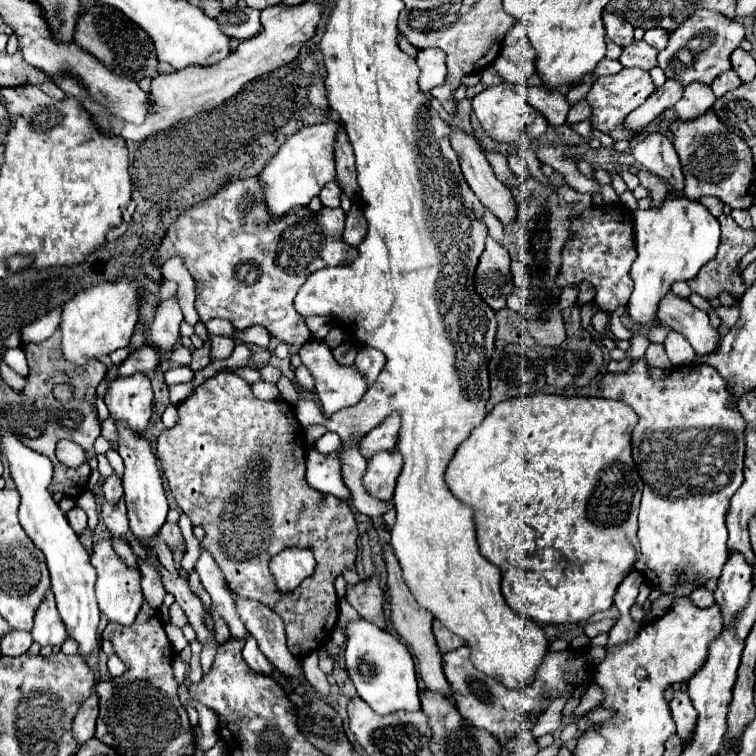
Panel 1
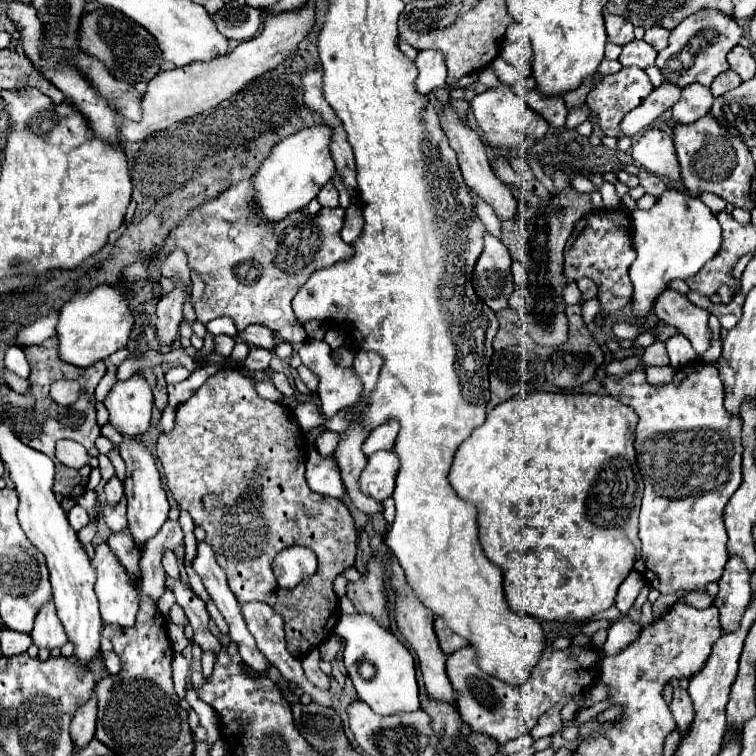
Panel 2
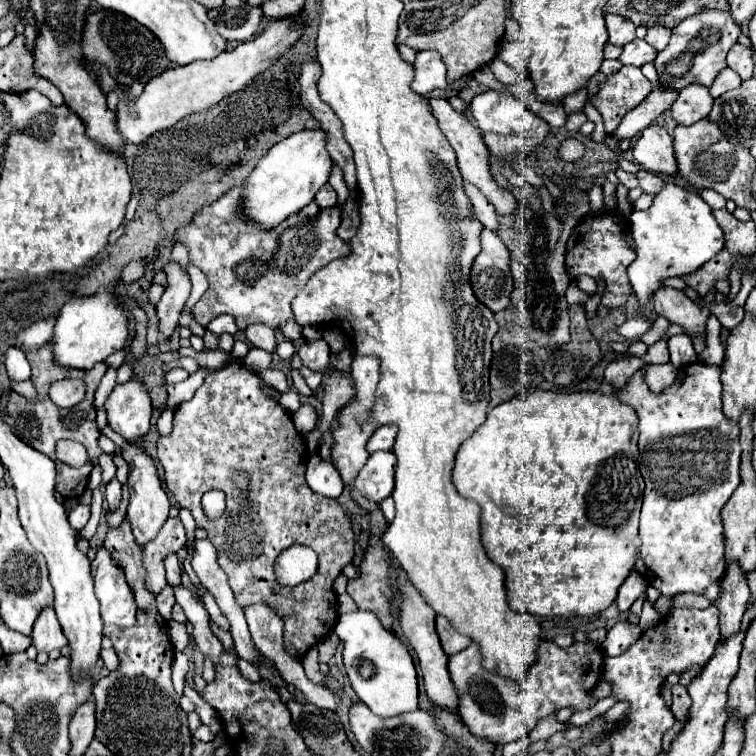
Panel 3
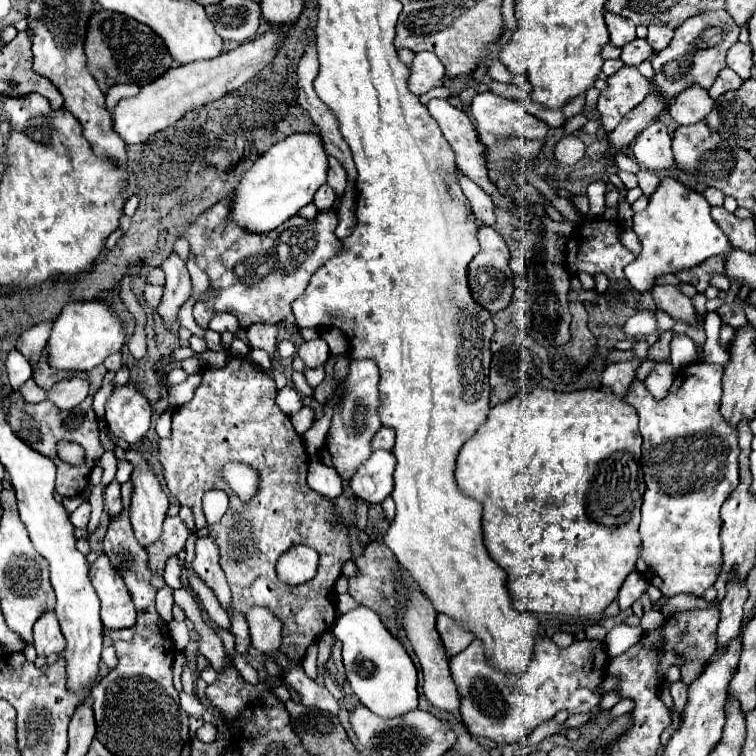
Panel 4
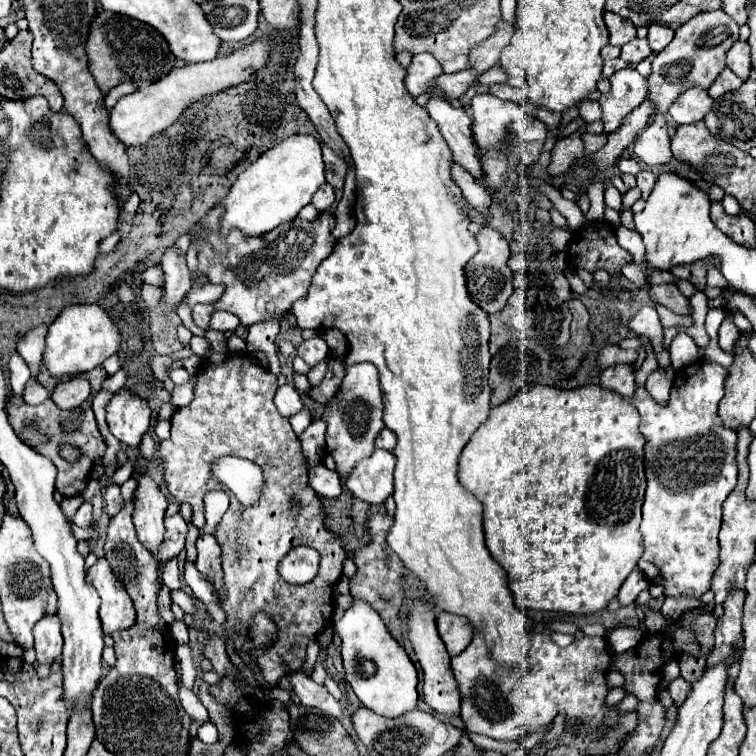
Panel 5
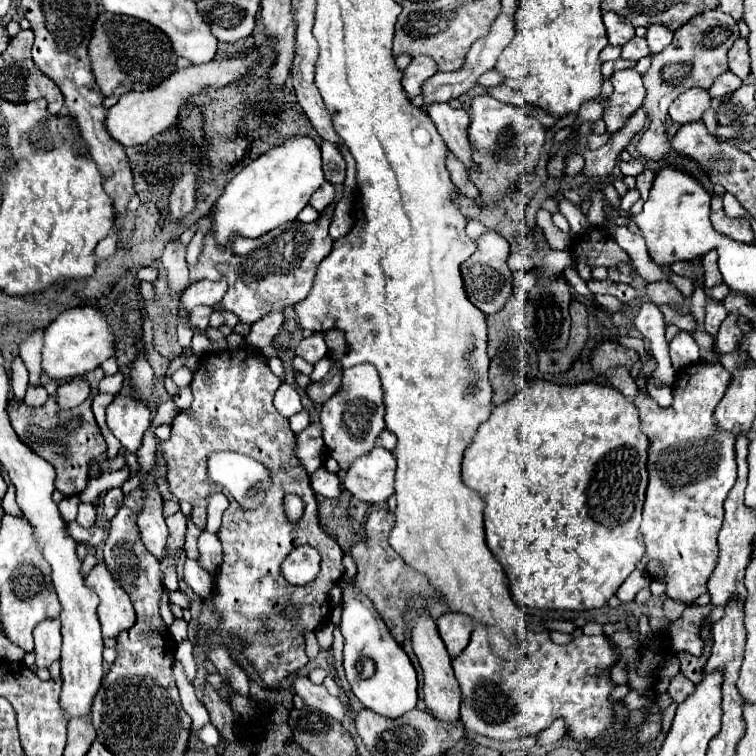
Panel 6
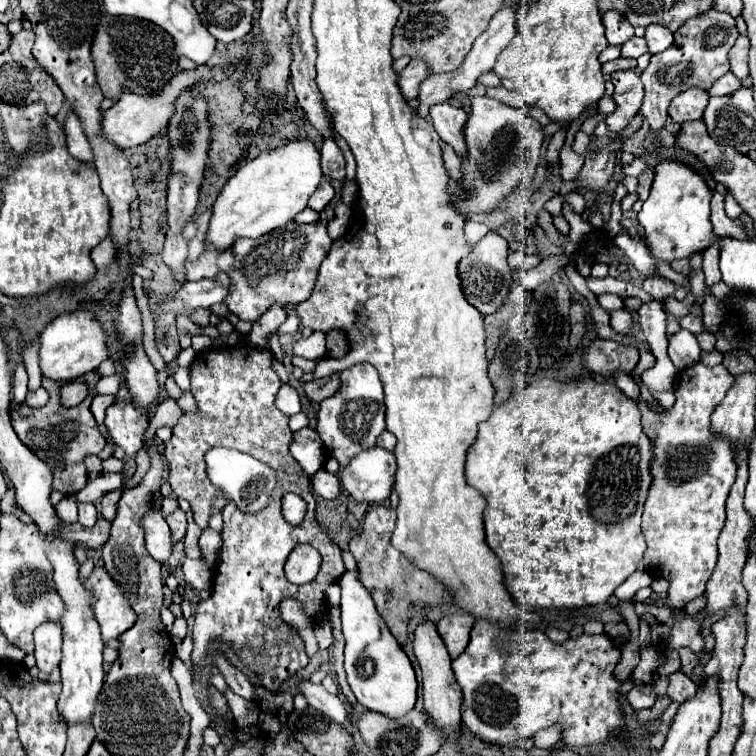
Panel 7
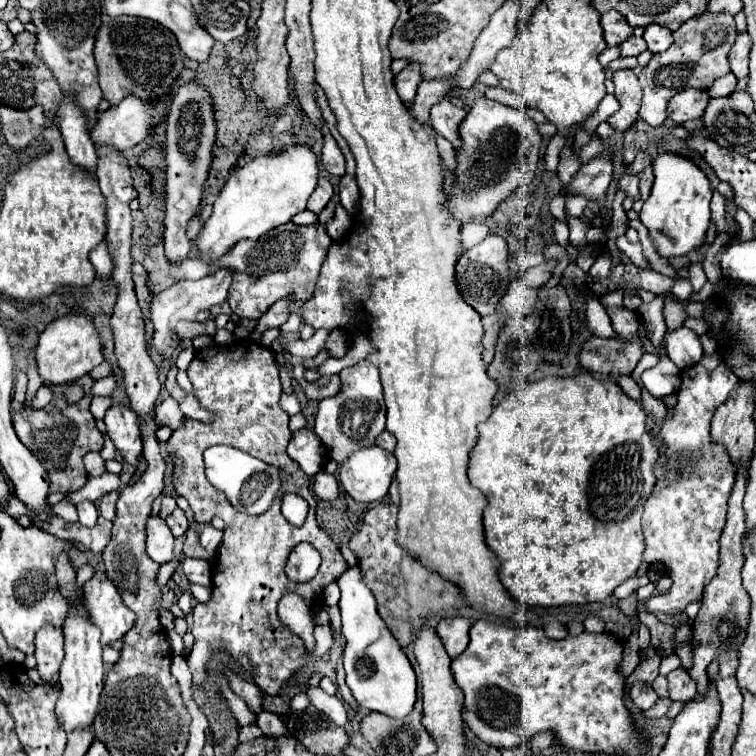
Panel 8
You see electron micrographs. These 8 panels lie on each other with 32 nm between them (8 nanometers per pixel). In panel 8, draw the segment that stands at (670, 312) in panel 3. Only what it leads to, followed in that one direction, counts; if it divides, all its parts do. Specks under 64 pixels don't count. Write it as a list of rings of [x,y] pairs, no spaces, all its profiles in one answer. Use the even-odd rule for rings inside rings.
[[[640,268],[638,270],[638,276],[640,276],[640,286],[648,292],[654,292],[654,294],[664,294],[664,292],[670,292],[674,280],[652,270],[652,268]]]

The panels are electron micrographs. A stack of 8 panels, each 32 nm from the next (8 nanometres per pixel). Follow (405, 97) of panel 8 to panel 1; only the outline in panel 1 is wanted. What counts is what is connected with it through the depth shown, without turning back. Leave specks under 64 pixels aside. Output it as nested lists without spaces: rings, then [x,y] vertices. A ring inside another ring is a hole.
[[[428,48],[428,50],[418,50],[416,62],[420,68],[420,78],[418,86],[422,92],[430,92],[432,88],[444,84],[446,80],[446,62],[444,62],[444,52],[440,48]]]

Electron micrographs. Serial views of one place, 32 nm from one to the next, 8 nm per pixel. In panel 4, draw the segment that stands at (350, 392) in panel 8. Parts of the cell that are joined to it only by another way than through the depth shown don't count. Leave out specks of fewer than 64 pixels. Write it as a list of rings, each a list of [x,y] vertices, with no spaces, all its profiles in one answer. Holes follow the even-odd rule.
[[[354,360],[350,364],[348,376],[344,378],[344,394],[334,406],[330,430],[326,436],[326,446],[332,454],[334,468],[344,480],[348,480],[356,472],[356,468],[372,454],[372,438],[382,428],[378,402],[378,366],[372,360]]]

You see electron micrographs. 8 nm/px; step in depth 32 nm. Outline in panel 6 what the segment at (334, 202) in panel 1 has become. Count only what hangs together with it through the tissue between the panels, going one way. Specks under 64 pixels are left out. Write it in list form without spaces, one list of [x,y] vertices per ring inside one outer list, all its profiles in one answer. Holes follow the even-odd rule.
[[[326,180],[326,182],[312,194],[312,198],[310,198],[310,206],[316,208],[318,212],[322,212],[328,204],[332,204],[332,200],[334,200],[334,186]]]

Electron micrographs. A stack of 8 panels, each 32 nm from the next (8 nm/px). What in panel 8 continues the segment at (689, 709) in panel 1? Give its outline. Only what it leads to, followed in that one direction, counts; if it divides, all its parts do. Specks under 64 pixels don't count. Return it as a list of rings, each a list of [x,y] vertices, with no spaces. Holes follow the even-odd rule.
[[[684,666],[672,670],[668,676],[668,692],[672,700],[692,700],[696,698],[696,682],[690,678],[688,670],[684,670]]]

